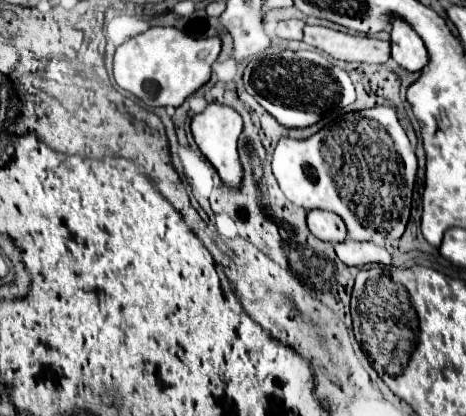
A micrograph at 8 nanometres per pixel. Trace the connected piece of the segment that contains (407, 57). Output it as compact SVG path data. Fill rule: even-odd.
M395 19L391 29L391 57L405 67L407 71L421 71L427 61L429 53L421 41L421 37L403 21Z

